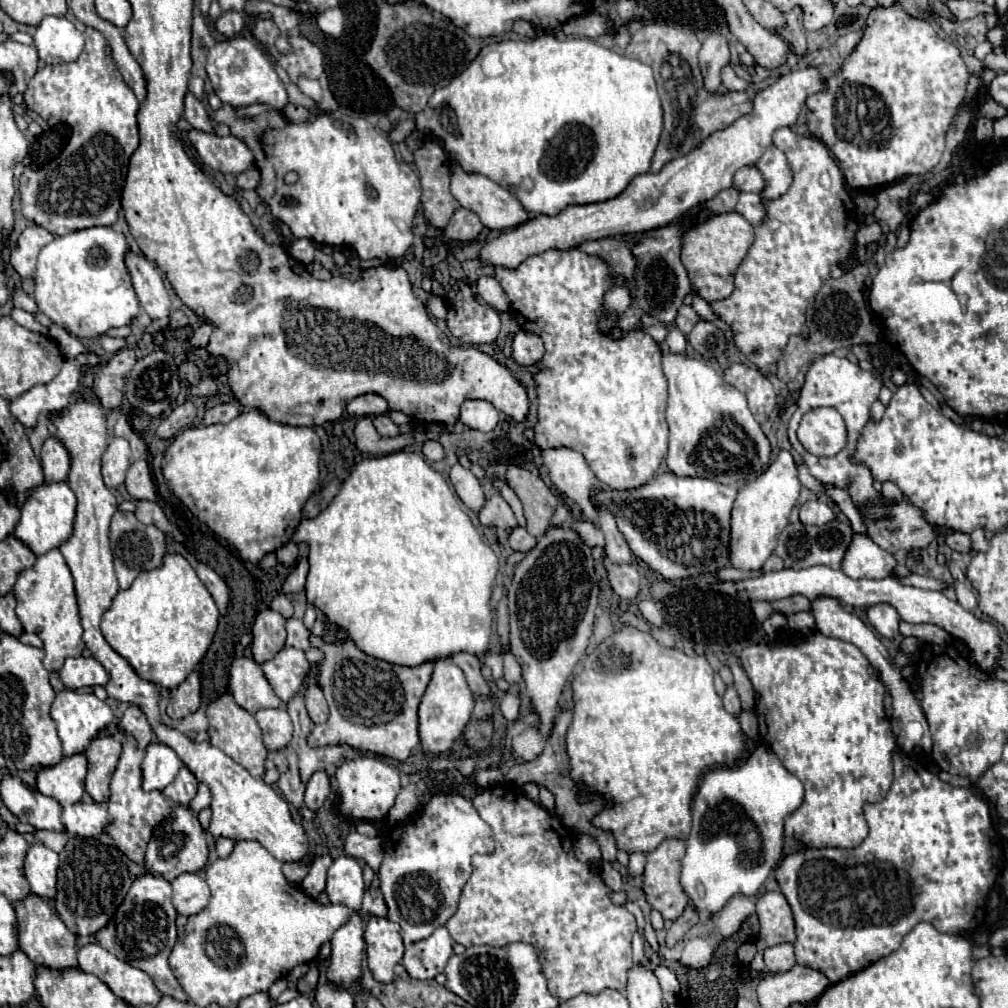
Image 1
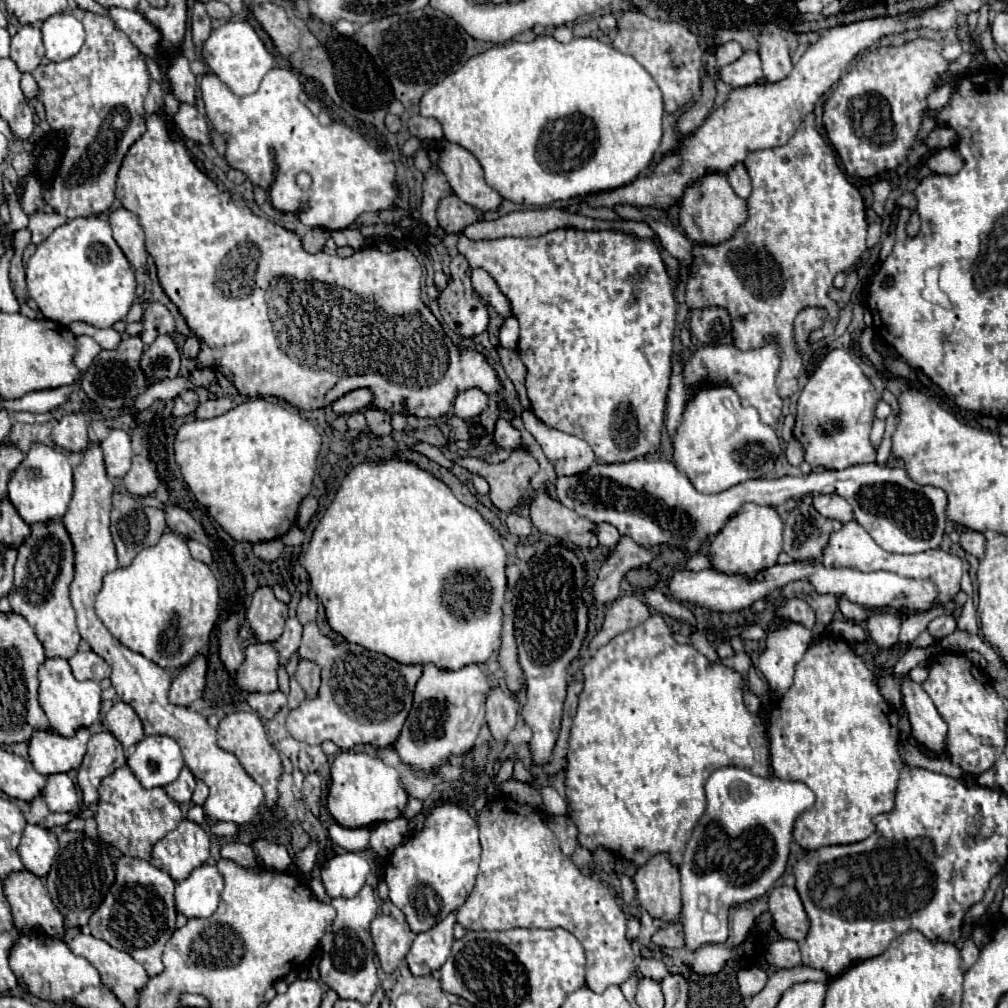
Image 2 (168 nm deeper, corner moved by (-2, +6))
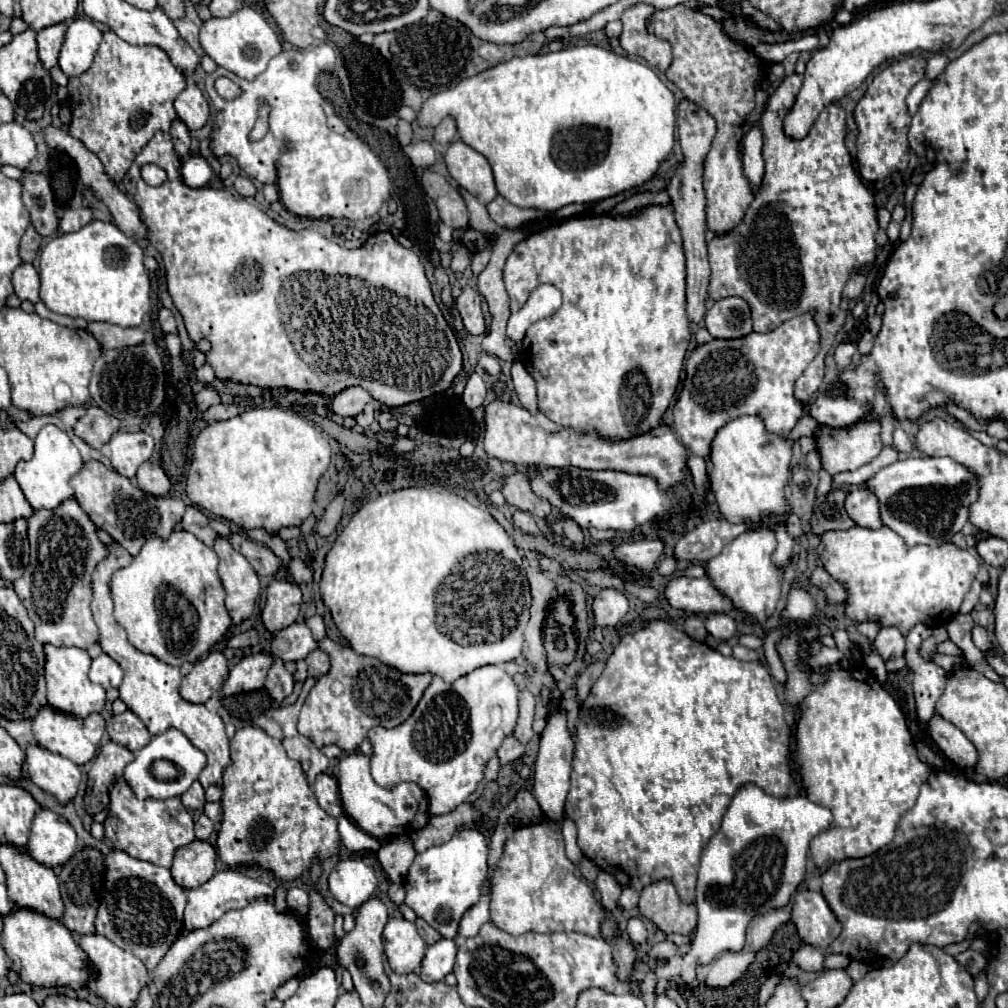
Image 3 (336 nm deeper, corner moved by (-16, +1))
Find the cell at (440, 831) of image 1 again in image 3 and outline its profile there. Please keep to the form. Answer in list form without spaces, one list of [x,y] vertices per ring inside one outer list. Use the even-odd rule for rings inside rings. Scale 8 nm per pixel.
[[[462,829],[450,841],[416,855],[404,877],[406,905],[434,927],[442,937],[456,937],[462,915],[480,901],[480,891],[488,875],[488,841],[476,829]]]

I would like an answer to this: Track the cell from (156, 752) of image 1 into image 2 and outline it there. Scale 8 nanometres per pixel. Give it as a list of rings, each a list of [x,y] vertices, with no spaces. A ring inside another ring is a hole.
[[[162,734],[142,738],[128,754],[126,764],[144,788],[162,788],[174,782],[184,766],[178,742]]]

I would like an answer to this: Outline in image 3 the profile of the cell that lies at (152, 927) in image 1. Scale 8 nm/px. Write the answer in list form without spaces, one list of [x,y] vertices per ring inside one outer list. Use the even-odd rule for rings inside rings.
[[[112,851],[104,863],[108,865],[108,873],[104,901],[96,917],[96,933],[104,935],[120,949],[132,951],[154,971],[182,933],[182,917],[188,901],[186,889],[172,879],[170,869],[134,859],[124,851]]]

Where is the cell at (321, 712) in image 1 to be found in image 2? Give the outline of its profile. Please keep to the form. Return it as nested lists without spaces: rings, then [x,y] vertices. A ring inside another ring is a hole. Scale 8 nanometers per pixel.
[[[300,660],[296,668],[296,680],[304,688],[308,698],[314,698],[320,688],[320,668],[310,660]]]

